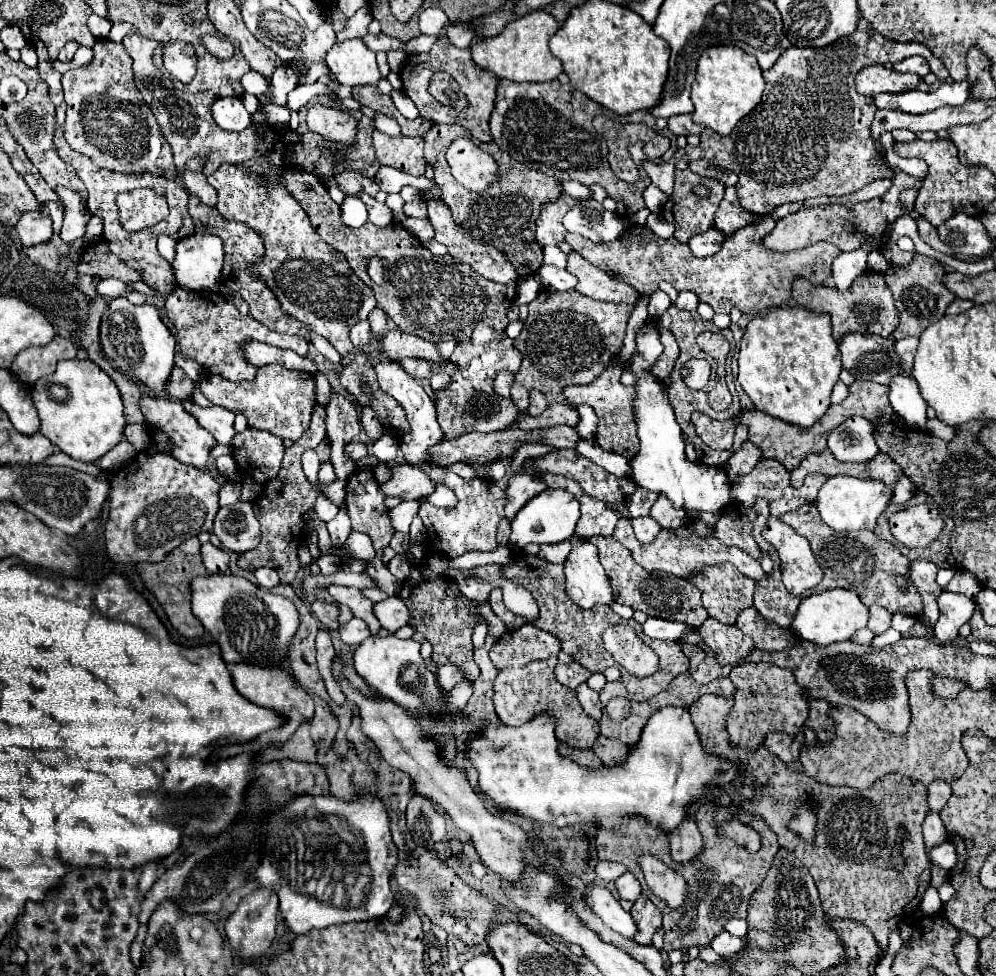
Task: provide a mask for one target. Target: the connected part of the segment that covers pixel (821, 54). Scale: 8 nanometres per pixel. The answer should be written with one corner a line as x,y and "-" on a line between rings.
866,19
858,21
858,29
848,39
838,39
832,43
832,47
824,49
802,49
802,47
790,47
784,51
784,55
776,61
776,65
764,73
766,89
762,95
762,101
756,105
756,109
740,119
740,123
734,127
734,131
726,137
716,135
712,129
704,129
700,133
700,145
698,147
684,147
676,151
674,161
708,161
714,167
730,169
738,175
736,183
736,195
740,205
754,213
754,215
770,215
778,205
792,203
792,201
806,201
810,197
842,197
854,191
860,191
864,185
872,183
874,179
892,179
894,173
890,167
886,167
886,155
878,147
878,143
870,135
870,125
876,113
876,105
872,99
858,95
854,89
854,77
856,73
874,63
898,63
912,57
922,55
930,67
932,73
944,81
948,77
948,69
920,43
896,43
890,39
884,39

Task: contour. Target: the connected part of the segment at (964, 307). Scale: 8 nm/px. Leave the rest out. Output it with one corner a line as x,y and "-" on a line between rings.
954,299
954,301
948,305
948,309
946,309
946,315
958,315
958,313
964,313
964,311
968,311
972,305
974,305
972,301

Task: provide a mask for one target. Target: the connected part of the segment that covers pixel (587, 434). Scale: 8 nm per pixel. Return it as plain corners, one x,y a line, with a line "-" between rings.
586,404
579,405
576,409
580,420
574,429
580,437
584,437
582,439
594,439
592,437
595,437
598,425
598,417
594,409

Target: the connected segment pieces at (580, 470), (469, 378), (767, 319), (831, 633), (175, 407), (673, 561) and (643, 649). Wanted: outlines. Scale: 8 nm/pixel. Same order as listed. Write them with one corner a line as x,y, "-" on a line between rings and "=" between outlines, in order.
561,449
553,450
544,456
536,457
536,467
538,471
548,471
548,473
558,473
558,475
564,475
564,477
570,477
574,481
578,481
582,485
582,489
596,497
596,499
602,499
604,503
608,503
610,507
616,507
622,515
626,515
626,507
628,507
628,499
630,495
636,491
636,485
634,481
630,481
628,477
616,477
608,471
604,471
602,467
598,467
596,463
592,463
590,459
582,457
580,453
576,453
574,449
=
478,325
470,339
458,343
452,353
452,361
456,365
456,373
452,375
452,383
448,389
438,391
438,423
446,437
458,437
470,431
492,433
504,429
514,423
518,415
518,407
510,399
500,399
492,391
492,381
498,371
516,373
522,363
522,353
514,347
514,341
504,333
496,331
488,325
=
776,307
748,323
738,351
738,383
752,399
756,409
778,417
790,425
810,427
820,421
830,407
830,393
842,369
840,357
842,355
838,351
838,345
832,339
832,323
828,313
812,313
802,307
=
828,589
824,593
812,593
810,597
802,599
790,631
798,639
826,647
830,643
852,639
852,635
856,631
864,629
866,623
868,623
868,607
858,599
858,595
854,591
850,591
850,589
=
142,395
140,399
140,409
144,413
144,419
158,427
162,433
166,433
170,437
170,441
174,443
174,449
170,451
172,457
176,457
178,461
186,463
186,465
194,465
198,469
204,469
208,459
210,459
210,451
214,449
216,445
216,439
204,429
200,427
200,423
196,421
196,417
192,417
184,405
176,399
168,399
168,397
148,397
148,395
=
621,517
616,523
616,529
614,529
614,537
632,553
634,561
638,565
642,565
644,569
648,571
668,571
668,573
674,573
678,577
684,577
684,579
690,579
692,575
698,575
702,573
708,565
722,565
722,563
732,563
742,575
758,581
764,571
760,567
760,563
750,557
744,549
740,547
732,547
732,545
724,545
720,539
716,539
714,535
712,537
700,537
696,535
692,529
688,529
686,525
678,527
678,529
662,529
660,535
656,537
656,541
648,547
640,545
634,537
634,531
632,531
632,525
629,518
=
616,625
604,631
604,647
628,673
646,677
658,669
658,655
636,635
630,625

